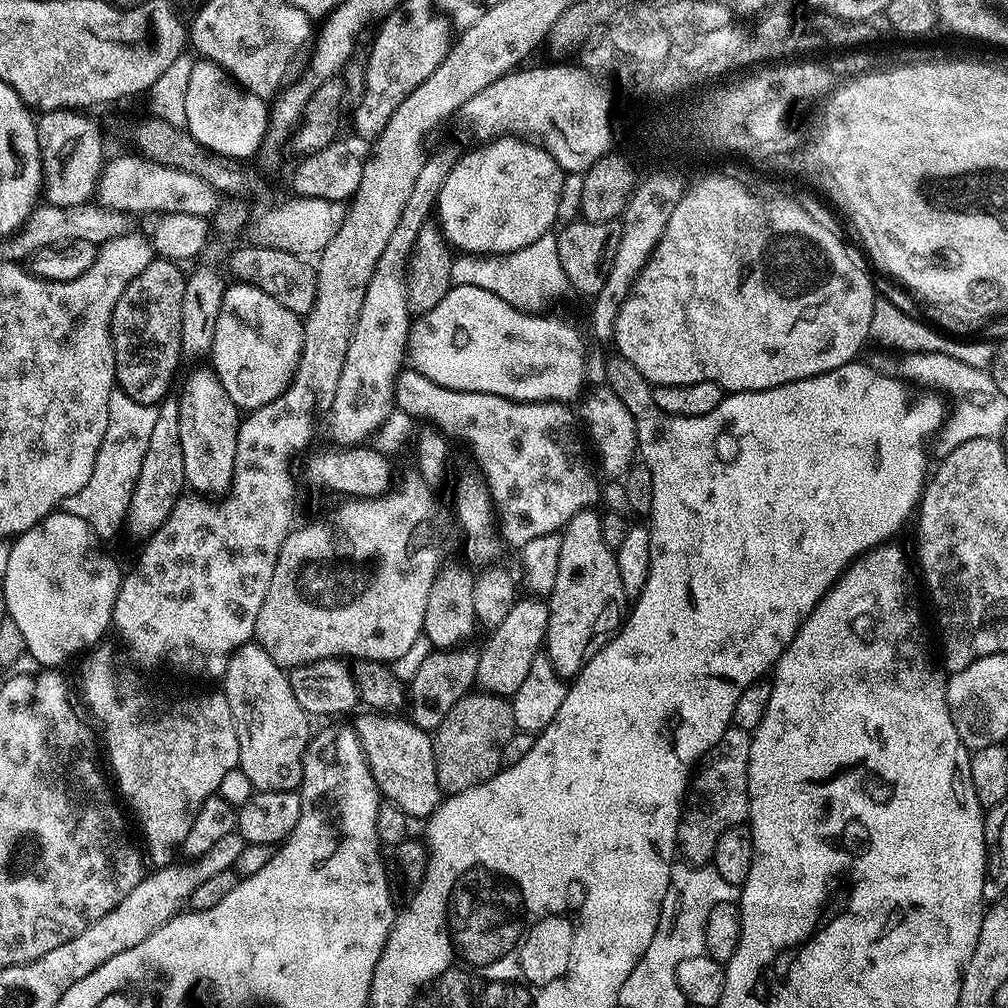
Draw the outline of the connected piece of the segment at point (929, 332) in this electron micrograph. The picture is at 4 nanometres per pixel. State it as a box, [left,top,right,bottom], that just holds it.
[870,298,997,369]

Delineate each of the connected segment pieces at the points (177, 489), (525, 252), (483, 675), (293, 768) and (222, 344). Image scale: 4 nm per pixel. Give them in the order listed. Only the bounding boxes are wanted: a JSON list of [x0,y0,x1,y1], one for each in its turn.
[[127,394,186,534],[450,233,569,309],[476,594,548,698],[222,642,310,792],[210,282,304,408]]

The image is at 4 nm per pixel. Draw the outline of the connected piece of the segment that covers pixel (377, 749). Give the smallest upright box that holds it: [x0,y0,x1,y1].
[354,714,442,818]

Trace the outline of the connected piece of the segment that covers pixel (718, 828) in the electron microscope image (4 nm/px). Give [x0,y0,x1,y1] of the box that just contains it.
[676,726,751,866]

